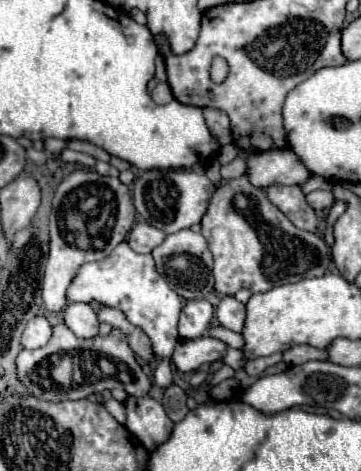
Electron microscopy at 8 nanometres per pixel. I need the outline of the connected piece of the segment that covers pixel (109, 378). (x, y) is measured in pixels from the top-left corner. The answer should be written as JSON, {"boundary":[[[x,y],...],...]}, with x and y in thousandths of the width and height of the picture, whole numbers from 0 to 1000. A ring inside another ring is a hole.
{"boundary":[[[155,688],[144,696],[144,718],[127,735],[100,743],[61,743],[44,760],[44,798],[72,820],[78,837],[105,849],[172,854],[172,849],[222,849],[288,828],[343,824],[360,841],[404,841],[416,828],[416,807],[377,769],[366,739],[355,735],[349,709],[327,696],[310,696],[305,709],[260,718],[216,718],[183,688]],[[172,769],[194,769],[194,798],[150,798],[150,786],[183,786]]]}

